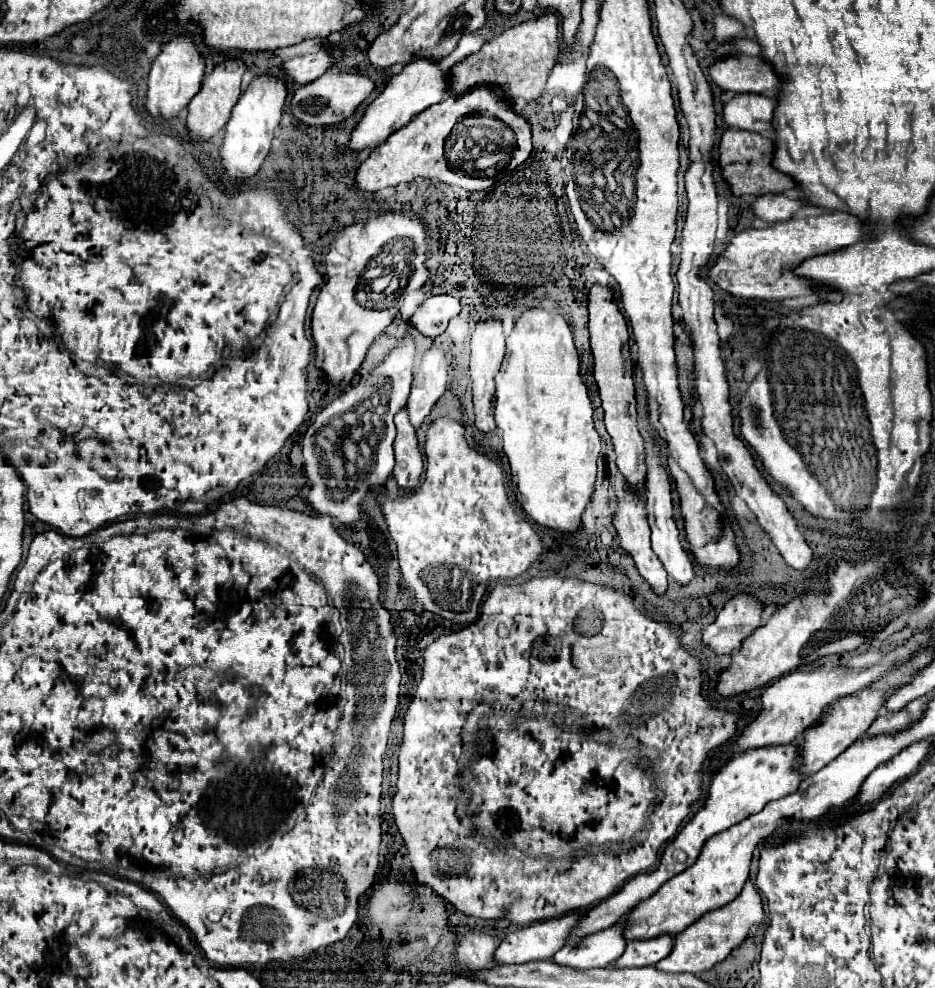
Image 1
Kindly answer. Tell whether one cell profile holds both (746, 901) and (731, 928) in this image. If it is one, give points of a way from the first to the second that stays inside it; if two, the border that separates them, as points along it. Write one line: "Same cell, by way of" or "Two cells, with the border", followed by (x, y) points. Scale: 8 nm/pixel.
Same cell, by way of (738, 915)

